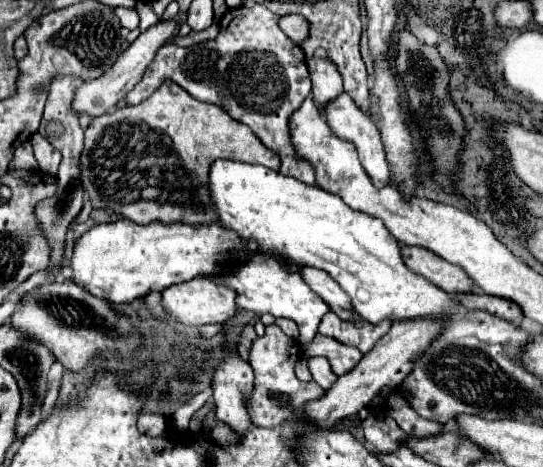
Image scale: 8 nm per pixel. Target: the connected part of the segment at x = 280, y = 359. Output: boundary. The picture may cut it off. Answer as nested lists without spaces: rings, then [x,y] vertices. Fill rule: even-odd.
[[[277,325],[265,327],[265,335],[257,337],[249,351],[249,363],[255,371],[253,391],[247,397],[247,413],[257,427],[277,427],[283,423],[295,423],[305,403],[315,401],[325,391],[315,381],[299,381],[295,375],[295,363],[299,361],[299,343],[287,337]]]

